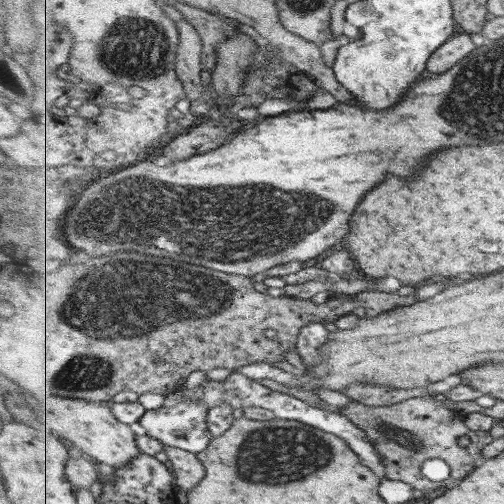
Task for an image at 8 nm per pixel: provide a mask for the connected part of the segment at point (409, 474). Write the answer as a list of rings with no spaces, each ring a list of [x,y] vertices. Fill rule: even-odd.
[[[418,397],[387,406],[371,407],[352,402],[344,408],[343,414],[367,432],[376,452],[381,454],[386,471],[386,478],[409,483],[416,490],[433,490],[438,487],[448,488],[469,476],[483,461],[481,450],[494,439],[489,431],[470,430],[463,422],[460,412],[447,410],[435,398]],[[468,437],[471,444],[466,448],[459,446],[459,438]],[[427,459],[443,459],[451,466],[451,478],[433,482],[426,478],[422,471]]]

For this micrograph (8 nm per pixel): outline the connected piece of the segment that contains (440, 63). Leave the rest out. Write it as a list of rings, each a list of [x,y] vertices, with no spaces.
[[[468,32],[452,37],[434,52],[429,60],[427,72],[433,72],[433,74],[446,73],[458,62],[461,62],[463,58],[469,56],[470,52],[476,52],[477,48]]]

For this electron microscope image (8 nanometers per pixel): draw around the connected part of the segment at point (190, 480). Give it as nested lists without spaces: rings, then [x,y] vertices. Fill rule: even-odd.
[[[165,446],[164,452],[168,457],[168,466],[177,481],[178,489],[189,492],[205,478],[205,465],[193,452],[173,446]]]

